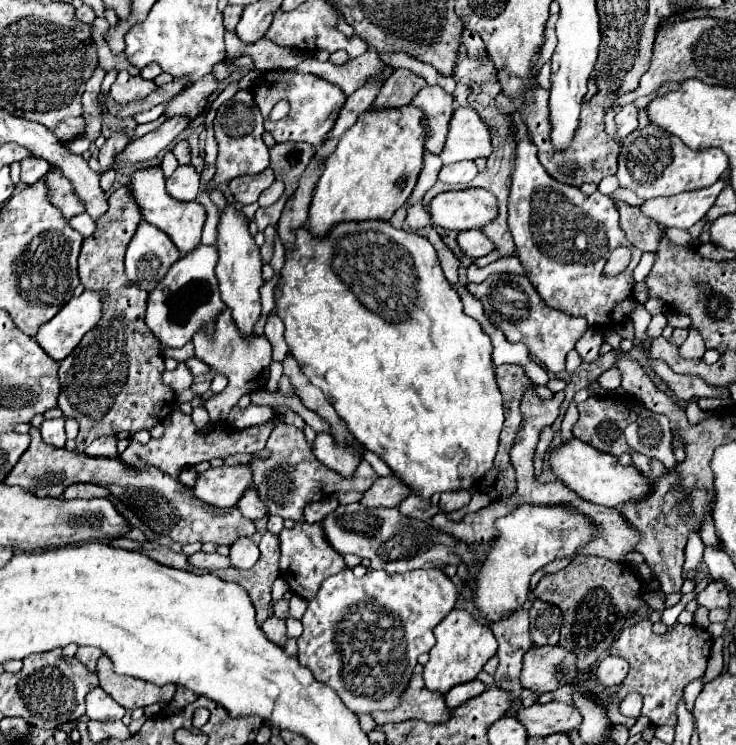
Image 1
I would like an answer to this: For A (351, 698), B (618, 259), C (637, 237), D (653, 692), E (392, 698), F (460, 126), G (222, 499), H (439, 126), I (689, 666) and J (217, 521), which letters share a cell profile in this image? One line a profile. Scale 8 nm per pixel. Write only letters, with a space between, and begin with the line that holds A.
A E
B
C
D I
F
G
H
J

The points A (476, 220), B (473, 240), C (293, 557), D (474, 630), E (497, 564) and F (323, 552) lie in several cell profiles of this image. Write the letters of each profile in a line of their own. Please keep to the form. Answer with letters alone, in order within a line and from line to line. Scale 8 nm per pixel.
A
B
C F
D
E

